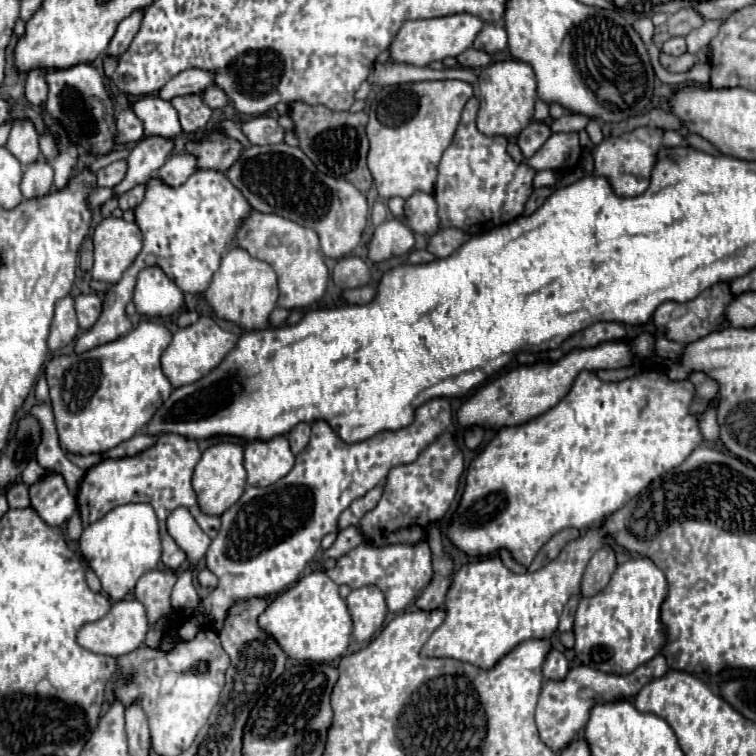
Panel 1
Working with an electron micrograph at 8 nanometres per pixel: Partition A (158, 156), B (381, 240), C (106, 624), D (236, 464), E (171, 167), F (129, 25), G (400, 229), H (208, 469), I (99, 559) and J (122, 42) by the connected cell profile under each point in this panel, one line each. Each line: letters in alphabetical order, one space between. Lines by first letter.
A
B G
C
D H
E
F J
I

